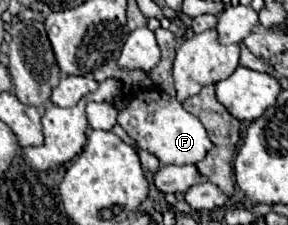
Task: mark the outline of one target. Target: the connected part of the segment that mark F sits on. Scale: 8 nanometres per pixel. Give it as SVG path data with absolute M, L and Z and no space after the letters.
M138 90L132 98L132 102L118 114L118 124L128 132L132 140L140 144L142 150L148 150L150 154L156 154L156 158L168 166L168 164L198 164L212 148L212 142L206 134L206 128L202 122L186 112L182 104L168 96L162 90Z

